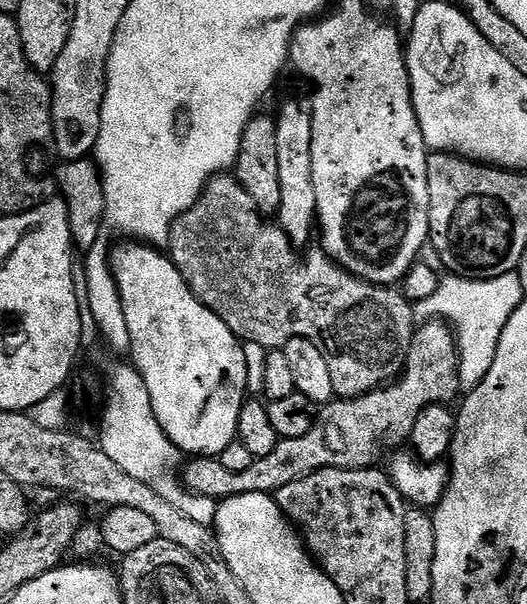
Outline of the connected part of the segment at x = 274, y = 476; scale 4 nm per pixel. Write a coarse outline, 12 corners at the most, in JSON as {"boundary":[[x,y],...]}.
{"boundary":[[424,320],[394,383],[318,410],[245,471],[196,456],[199,497],[270,493],[369,469],[417,415],[461,393],[456,331]]}

